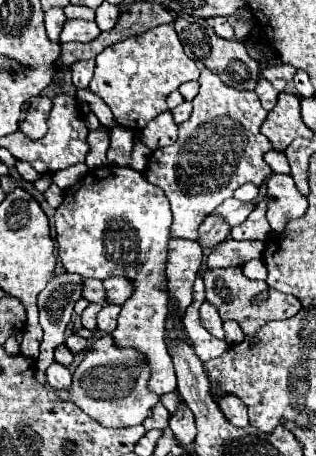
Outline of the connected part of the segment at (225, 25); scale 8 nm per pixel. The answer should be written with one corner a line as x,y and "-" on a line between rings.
214,18
214,32
224,38
224,40
232,40
234,38
234,30
232,30
232,24
228,18

